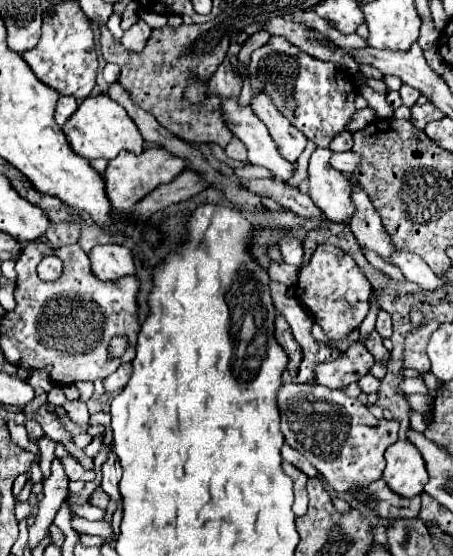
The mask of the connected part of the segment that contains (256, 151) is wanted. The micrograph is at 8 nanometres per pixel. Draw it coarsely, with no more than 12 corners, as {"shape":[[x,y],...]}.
{"shape":[[222,102],[224,118],[248,148],[248,160],[288,182],[296,162],[284,160],[250,106]]}

